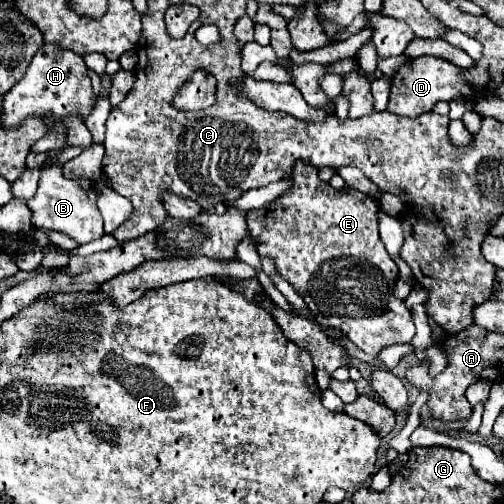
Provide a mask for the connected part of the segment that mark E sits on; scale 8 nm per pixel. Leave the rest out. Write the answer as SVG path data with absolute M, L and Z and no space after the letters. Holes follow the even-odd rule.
M297 162L293 168L293 188L271 206L249 212L247 220L249 232L257 244L257 252L275 260L279 274L289 280L297 294L305 300L307 308L313 314L313 320L319 326L343 332L357 348L361 348L369 356L377 356L385 346L391 344L407 344L415 336L411 310L405 306L403 300L393 296L399 268L387 254L379 236L377 212L379 206L371 196L349 186L335 190L327 182L321 182L317 178L315 166ZM287 210L295 210L293 222L299 224L297 228L289 224Z

